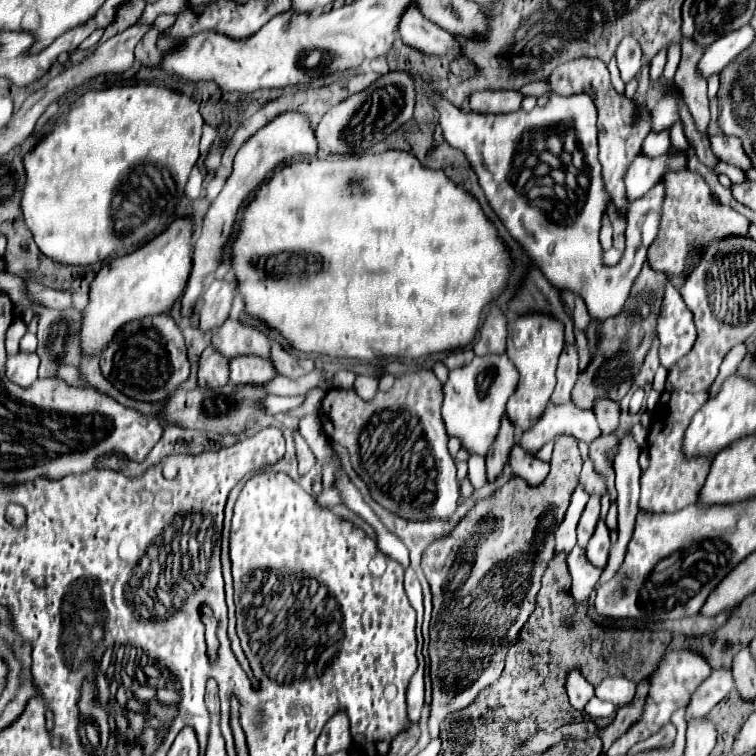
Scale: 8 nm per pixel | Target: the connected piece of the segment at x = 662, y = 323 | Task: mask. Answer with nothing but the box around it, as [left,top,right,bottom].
[657,285,697,369]

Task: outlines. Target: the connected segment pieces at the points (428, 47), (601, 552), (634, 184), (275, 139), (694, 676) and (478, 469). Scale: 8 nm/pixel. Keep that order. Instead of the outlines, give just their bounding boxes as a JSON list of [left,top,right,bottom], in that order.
[[397,5,457,57],[585,519,611,569],[625,151,687,201],[181,113,317,319],[643,651,711,739],[469,455,485,489]]

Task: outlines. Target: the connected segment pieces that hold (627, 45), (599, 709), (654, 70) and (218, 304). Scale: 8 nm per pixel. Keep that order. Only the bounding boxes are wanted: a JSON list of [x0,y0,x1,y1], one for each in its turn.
[[617,37,643,83],[584,696,616,718],[651,51,667,81],[201,281,237,331]]

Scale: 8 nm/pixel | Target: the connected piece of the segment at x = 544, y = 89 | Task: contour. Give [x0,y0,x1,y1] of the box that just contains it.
[521,81,551,97]

